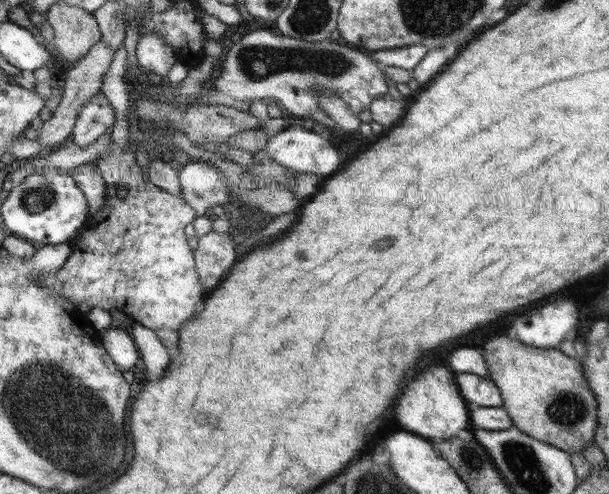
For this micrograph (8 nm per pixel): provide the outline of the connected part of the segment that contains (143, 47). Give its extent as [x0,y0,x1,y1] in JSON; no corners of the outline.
[136,32,176,77]

